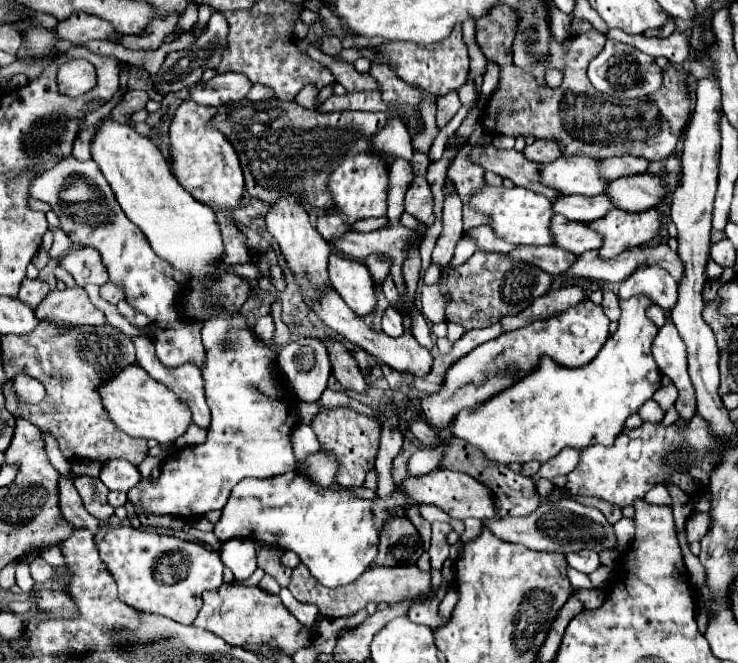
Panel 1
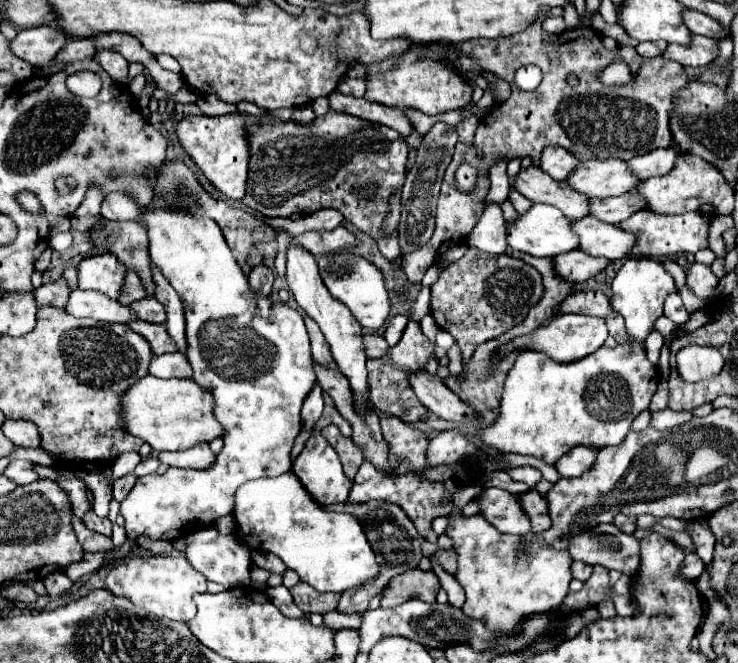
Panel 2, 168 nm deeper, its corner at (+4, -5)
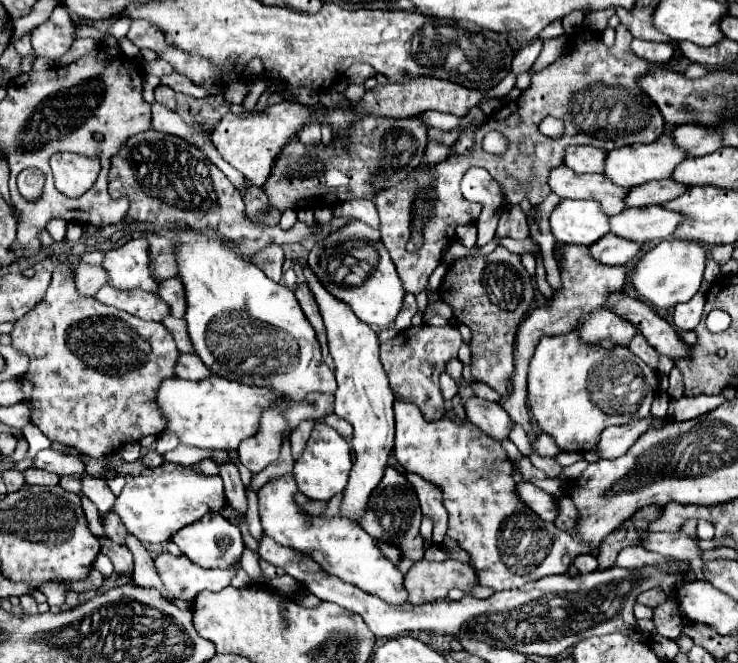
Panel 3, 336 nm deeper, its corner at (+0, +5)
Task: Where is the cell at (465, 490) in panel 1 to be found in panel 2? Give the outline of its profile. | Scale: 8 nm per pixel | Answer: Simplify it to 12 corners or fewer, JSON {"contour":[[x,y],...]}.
{"contour":[[483,489],[481,515],[503,533],[525,535],[531,521],[519,495]]}

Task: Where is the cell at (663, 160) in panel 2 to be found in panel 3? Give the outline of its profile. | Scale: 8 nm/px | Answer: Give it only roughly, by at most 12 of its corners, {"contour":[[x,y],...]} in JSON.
{"contour":[[679,125],[671,137],[687,157],[721,149],[721,133]]}

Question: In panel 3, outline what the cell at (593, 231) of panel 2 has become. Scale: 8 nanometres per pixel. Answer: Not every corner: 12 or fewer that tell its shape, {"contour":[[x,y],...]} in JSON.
{"contour":[[661,205],[611,215],[611,233],[635,243],[669,239],[683,217]]}

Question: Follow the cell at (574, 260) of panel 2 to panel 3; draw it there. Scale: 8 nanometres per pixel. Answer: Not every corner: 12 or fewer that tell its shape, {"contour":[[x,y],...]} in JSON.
{"contour":[[607,233],[589,245],[603,265],[625,265],[641,245]]}

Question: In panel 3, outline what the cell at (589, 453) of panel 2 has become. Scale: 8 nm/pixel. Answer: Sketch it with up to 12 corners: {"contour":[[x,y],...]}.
{"contour":[[647,417],[607,427],[591,453],[621,457],[635,439],[665,419]]}

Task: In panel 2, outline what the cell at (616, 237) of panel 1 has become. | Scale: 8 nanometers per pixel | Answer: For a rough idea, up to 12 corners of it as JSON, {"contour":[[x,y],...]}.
{"contour":[[637,211],[629,255],[681,257],[709,247],[713,215]]}

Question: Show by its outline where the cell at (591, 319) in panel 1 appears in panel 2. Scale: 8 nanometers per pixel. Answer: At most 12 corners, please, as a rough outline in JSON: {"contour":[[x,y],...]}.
{"contour":[[557,315],[501,347],[535,349],[559,363],[583,359],[603,347],[603,319]]}

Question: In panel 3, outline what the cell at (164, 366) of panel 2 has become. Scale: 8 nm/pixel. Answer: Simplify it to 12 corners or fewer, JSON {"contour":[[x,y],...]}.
{"contour":[[181,353],[175,375],[199,381],[211,375],[197,355]]}

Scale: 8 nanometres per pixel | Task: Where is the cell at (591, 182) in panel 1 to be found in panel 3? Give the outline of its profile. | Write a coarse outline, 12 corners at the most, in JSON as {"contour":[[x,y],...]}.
{"contour":[[655,143],[607,151],[603,175],[621,187],[671,177],[685,153]]}

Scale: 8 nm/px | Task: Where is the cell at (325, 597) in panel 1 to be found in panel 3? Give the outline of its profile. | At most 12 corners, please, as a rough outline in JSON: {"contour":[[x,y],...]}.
{"contour":[[421,559],[405,575],[415,605],[477,583],[469,563]]}

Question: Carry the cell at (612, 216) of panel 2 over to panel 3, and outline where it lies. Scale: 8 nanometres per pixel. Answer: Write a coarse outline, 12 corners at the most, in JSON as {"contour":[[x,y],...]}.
{"contour":[[647,181],[627,191],[627,207],[659,205],[679,197],[685,185]]}

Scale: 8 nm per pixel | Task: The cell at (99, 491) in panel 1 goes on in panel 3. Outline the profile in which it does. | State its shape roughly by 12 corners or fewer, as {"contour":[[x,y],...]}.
{"contour":[[103,513],[103,529],[109,539],[125,543],[125,529],[117,513]]}

